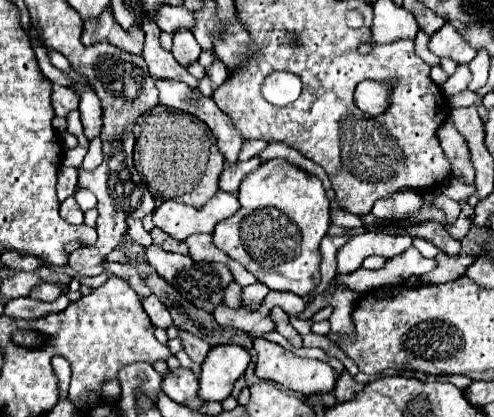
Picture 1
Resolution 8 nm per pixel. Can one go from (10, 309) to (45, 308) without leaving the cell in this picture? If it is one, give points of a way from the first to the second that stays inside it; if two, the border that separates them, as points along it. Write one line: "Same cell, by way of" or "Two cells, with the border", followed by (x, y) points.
Same cell, by way of (17, 305)

